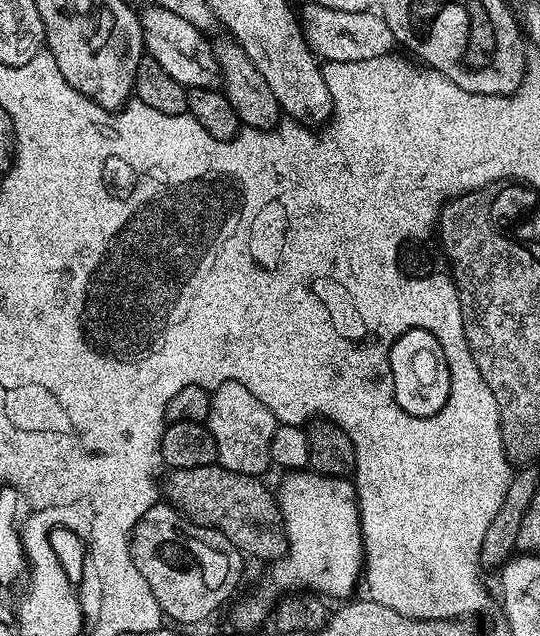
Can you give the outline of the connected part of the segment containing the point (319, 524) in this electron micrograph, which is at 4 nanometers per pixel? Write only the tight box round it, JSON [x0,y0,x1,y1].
[270,472,365,600]

